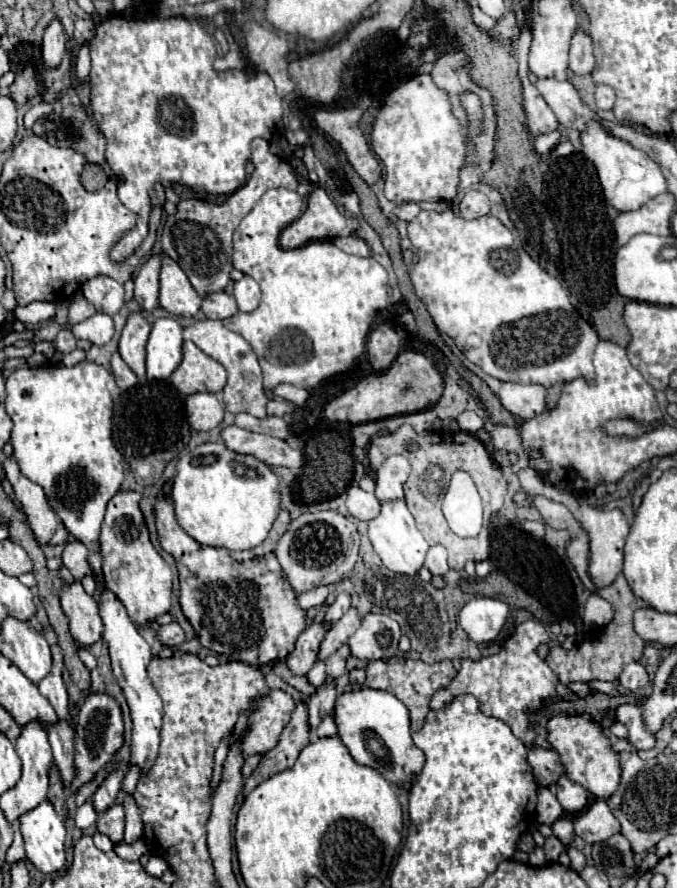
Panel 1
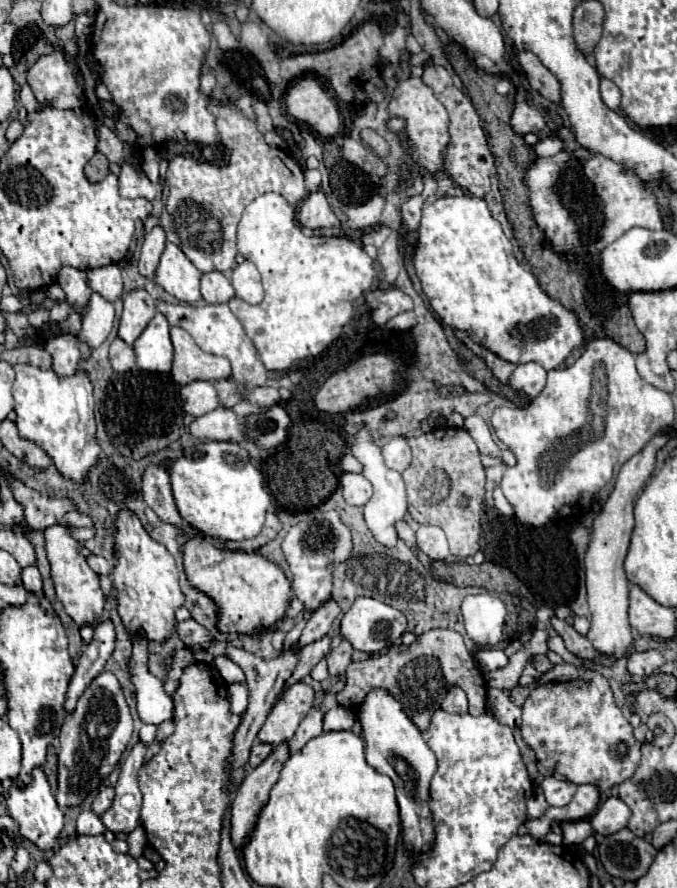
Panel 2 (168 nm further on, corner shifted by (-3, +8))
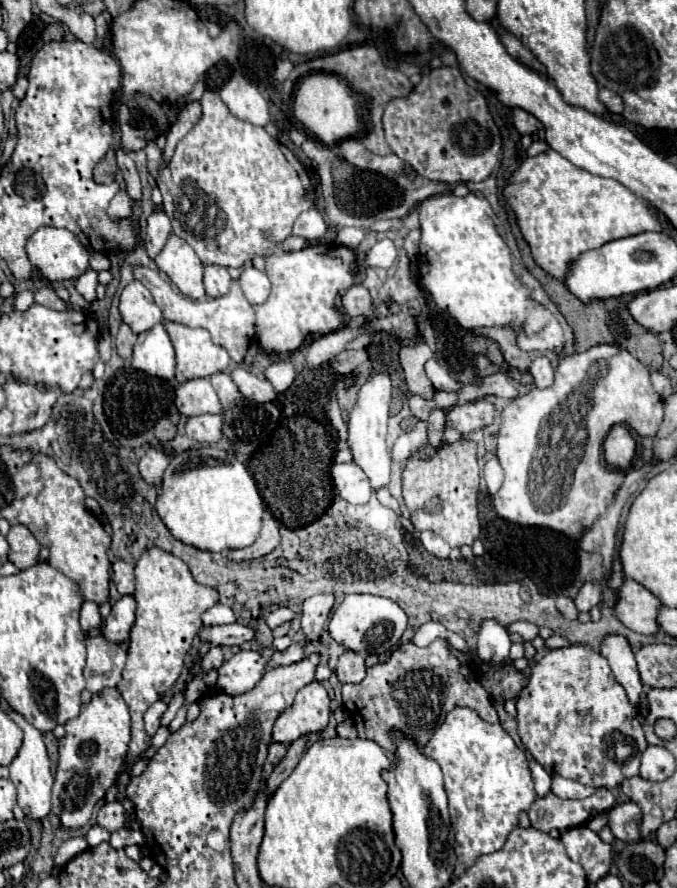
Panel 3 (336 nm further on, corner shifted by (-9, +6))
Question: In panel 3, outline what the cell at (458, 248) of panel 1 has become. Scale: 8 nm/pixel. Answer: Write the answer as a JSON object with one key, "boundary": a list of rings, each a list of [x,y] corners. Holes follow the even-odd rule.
{"boundary":[[[452,193],[432,195],[418,205],[420,209],[420,250],[417,256],[420,281],[422,289],[432,297],[436,307],[440,311],[450,313],[464,329],[476,329],[476,327],[500,327],[510,325],[510,321],[516,321],[518,329],[518,345],[524,351],[544,351],[544,349],[562,349],[564,335],[562,327],[556,321],[556,317],[542,305],[530,299],[528,289],[520,285],[518,277],[512,271],[512,257],[510,249],[504,243],[504,239],[498,235],[494,221],[490,215],[492,207],[484,197],[478,197],[474,193],[468,193],[466,197],[456,197]]]}

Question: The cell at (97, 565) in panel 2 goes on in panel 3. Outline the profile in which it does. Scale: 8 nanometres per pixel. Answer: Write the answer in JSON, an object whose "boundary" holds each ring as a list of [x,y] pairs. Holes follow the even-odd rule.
{"boundary":[[[116,559],[112,563],[112,581],[120,595],[132,595],[134,593],[134,565]]]}

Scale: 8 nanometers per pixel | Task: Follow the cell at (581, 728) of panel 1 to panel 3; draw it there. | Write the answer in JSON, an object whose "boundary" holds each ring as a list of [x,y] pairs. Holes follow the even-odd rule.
{"boundary":[[[572,643],[568,647],[546,651],[546,655],[530,667],[528,685],[520,691],[516,709],[520,741],[546,773],[606,789],[616,789],[624,779],[638,775],[640,755],[648,747],[644,729],[636,719],[636,709],[628,703],[624,687],[614,679],[608,661],[590,645]]]}

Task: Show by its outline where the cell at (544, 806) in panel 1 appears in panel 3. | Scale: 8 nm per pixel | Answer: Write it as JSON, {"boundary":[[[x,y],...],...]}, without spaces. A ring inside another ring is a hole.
{"boundary":[[[556,775],[552,779],[552,791],[562,797],[562,799],[584,799],[588,795],[592,795],[596,791],[596,787],[588,787],[570,779],[560,779],[560,775]]]}

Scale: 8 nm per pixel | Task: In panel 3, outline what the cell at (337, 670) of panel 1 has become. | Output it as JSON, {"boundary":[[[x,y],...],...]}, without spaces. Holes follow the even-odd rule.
{"boundary":[[[346,651],[338,661],[336,675],[340,683],[360,683],[366,677],[364,657],[356,651]]]}

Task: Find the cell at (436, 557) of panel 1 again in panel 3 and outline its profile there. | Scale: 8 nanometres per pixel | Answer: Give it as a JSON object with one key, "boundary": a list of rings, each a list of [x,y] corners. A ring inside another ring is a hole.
{"boundary":[[[424,531],[424,533],[420,535],[420,541],[422,541],[424,549],[426,549],[428,553],[436,555],[438,559],[446,559],[448,553],[450,553],[450,545],[448,545],[444,539],[440,539],[436,533],[432,533],[432,531]]]}

